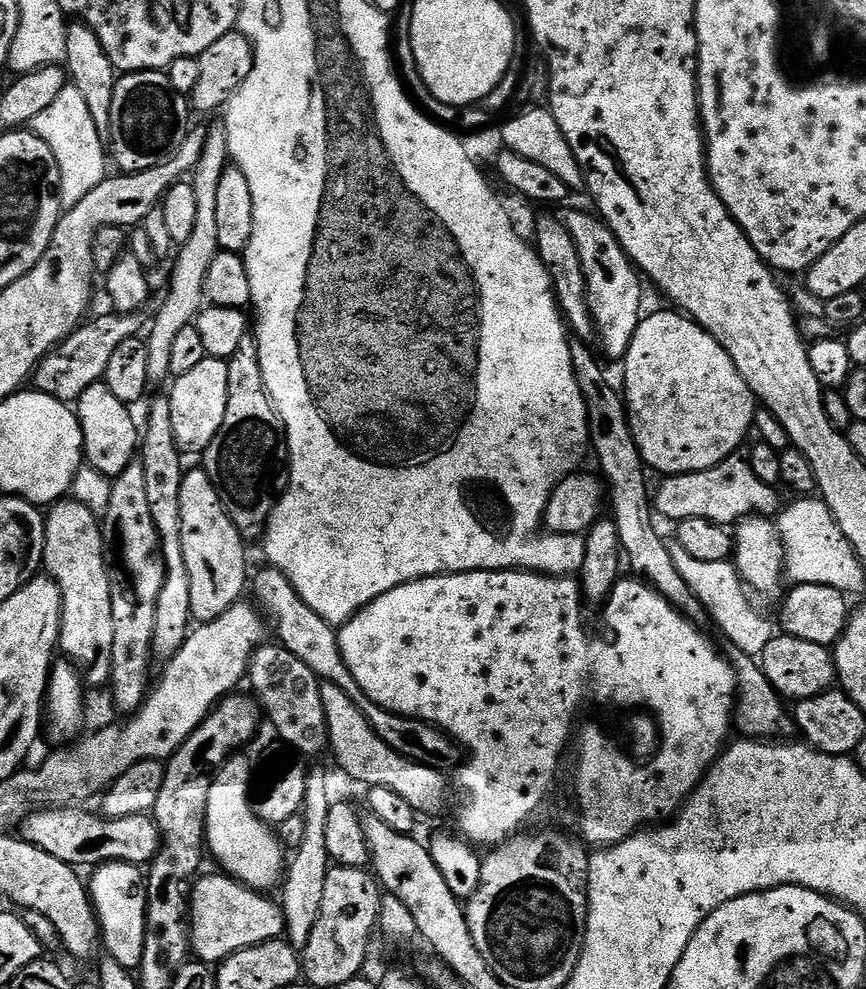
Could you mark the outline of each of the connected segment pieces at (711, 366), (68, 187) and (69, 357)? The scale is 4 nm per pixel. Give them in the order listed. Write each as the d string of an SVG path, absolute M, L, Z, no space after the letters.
M676 310L645 315L636 328L628 352L624 355L622 395L628 409L628 421L645 465L653 473L681 476L683 472L701 472L733 455L753 427L758 401L750 386L738 374L730 354L695 320Z
M65 94L59 100L50 102L38 118L34 118L30 125L50 150L56 159L58 174L60 175L60 207L67 210L78 206L94 186L98 186L110 172L110 156L106 151L105 137L100 134L100 126L90 118L90 109L86 102L75 94Z
M140 312L107 315L93 315L87 322L81 323L76 331L71 332L61 344L36 363L36 370L30 377L35 391L53 396L72 406L82 394L86 394L86 390L90 390L90 386L103 381L106 365L110 363L114 350L118 350L122 342L137 339L146 328L146 320L143 320Z

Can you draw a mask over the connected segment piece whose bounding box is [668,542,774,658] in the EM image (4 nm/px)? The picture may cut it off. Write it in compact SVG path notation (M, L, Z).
M674 542L668 544L668 549L670 550L670 558L674 558L674 566L678 570L678 574L682 574L682 578L686 578L692 593L704 604L705 613L710 617L710 620L720 624L725 638L730 642L729 645L742 650L748 656L759 657L760 652L766 650L766 646L772 641L774 624L773 621L771 624L748 601L749 593L746 591L744 581L736 573L735 563L728 560L698 562L698 558L690 558L690 554L686 554L686 550L682 550L682 546L678 546Z

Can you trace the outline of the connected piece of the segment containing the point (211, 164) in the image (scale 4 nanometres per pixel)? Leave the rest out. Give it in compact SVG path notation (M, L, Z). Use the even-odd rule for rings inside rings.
M216 122L212 129L207 129L202 154L198 158L190 183L198 201L198 218L194 222L194 230L185 244L179 245L175 253L176 261L172 264L172 277L168 280L168 293L156 312L156 317L150 320L146 328L146 374L149 385L156 386L164 379L172 376L170 370L170 353L172 344L181 330L194 323L205 307L204 287L206 274L210 271L210 262L221 252L218 246L218 229L215 223L215 205L218 194L218 182L222 182L222 174L230 166L228 155L228 139L223 123Z

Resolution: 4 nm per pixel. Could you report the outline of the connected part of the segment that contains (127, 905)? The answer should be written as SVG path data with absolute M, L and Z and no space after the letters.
M113 862L99 865L90 880L91 903L99 920L102 948L114 962L129 970L139 969L144 949L144 927L148 925L146 876L135 864Z

